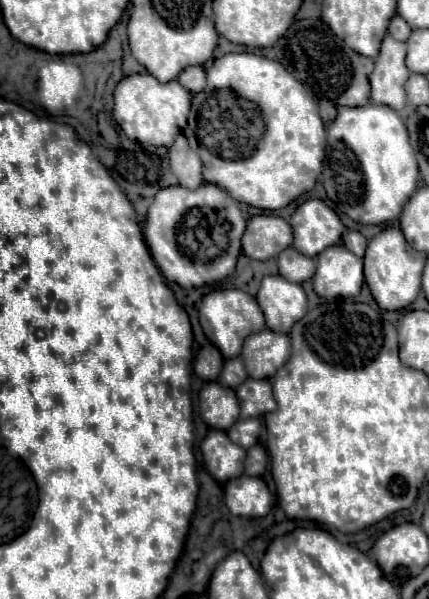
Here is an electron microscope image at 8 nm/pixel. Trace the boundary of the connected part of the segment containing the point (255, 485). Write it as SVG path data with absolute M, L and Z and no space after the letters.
M243 474L225 484L225 504L235 516L265 516L271 508L271 492L261 478Z

